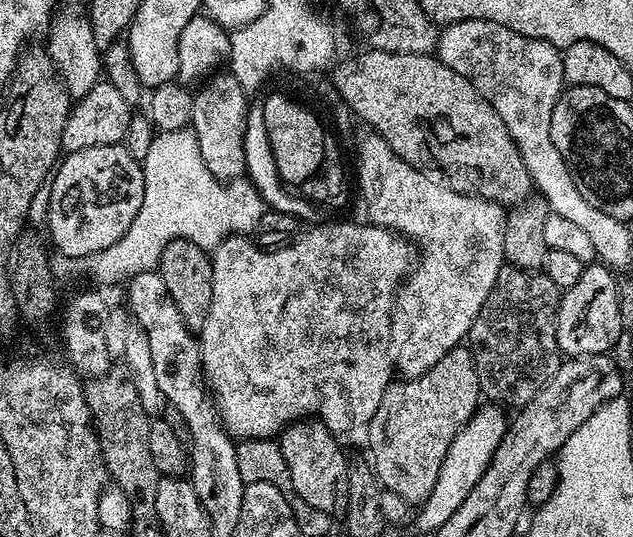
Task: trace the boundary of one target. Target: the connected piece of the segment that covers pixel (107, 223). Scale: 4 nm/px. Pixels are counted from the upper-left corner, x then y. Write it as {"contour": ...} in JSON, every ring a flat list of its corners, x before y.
{"contour":[[123,143,87,147,81,151,69,151,59,160,50,179,52,192,48,195,48,235,52,238,51,246,59,254,72,259,83,259,110,245,114,245,130,229,138,209,142,209,144,200,144,168,141,160,130,157,128,148]]}

